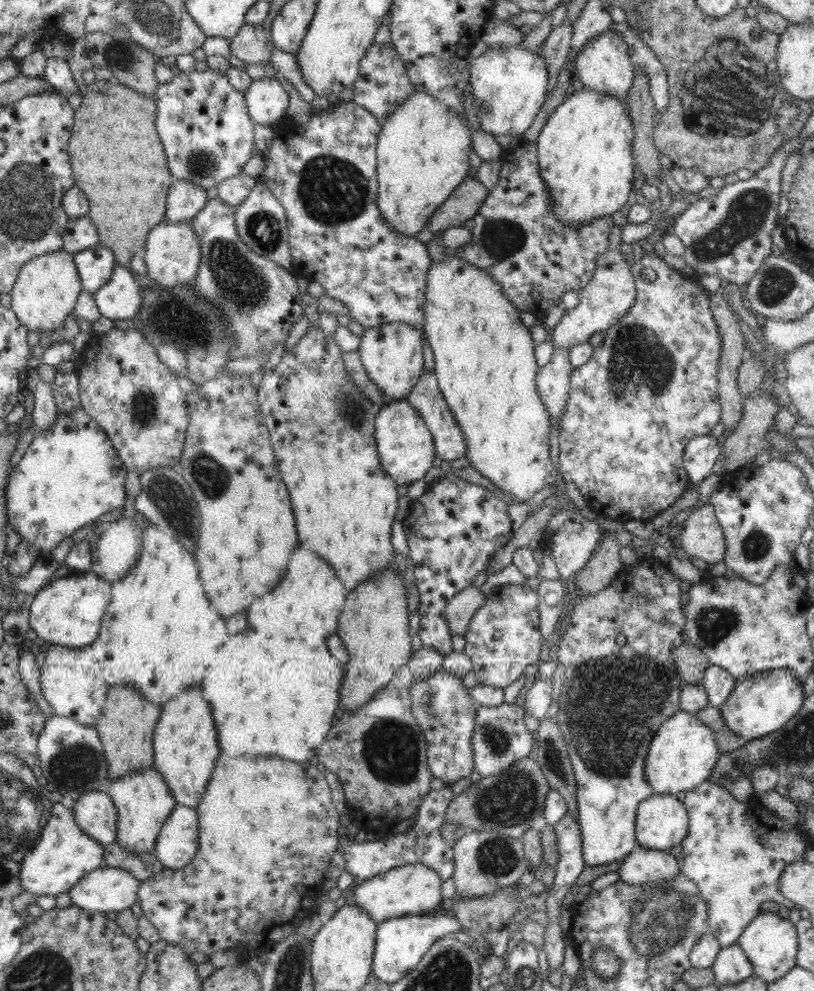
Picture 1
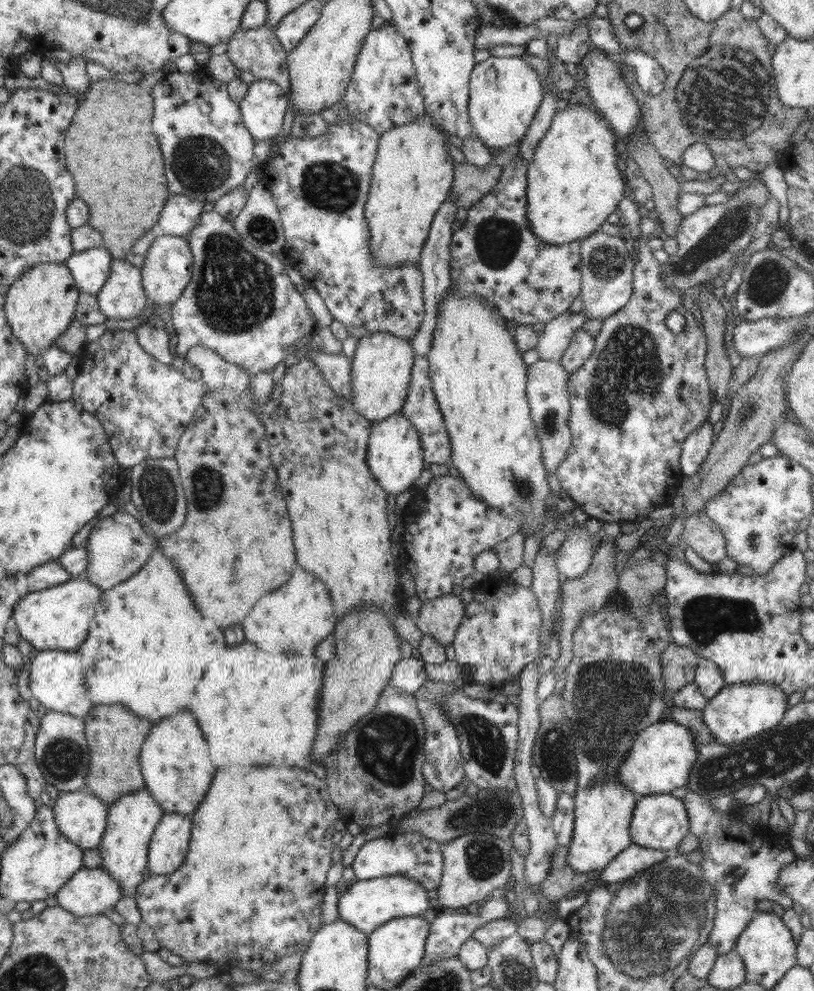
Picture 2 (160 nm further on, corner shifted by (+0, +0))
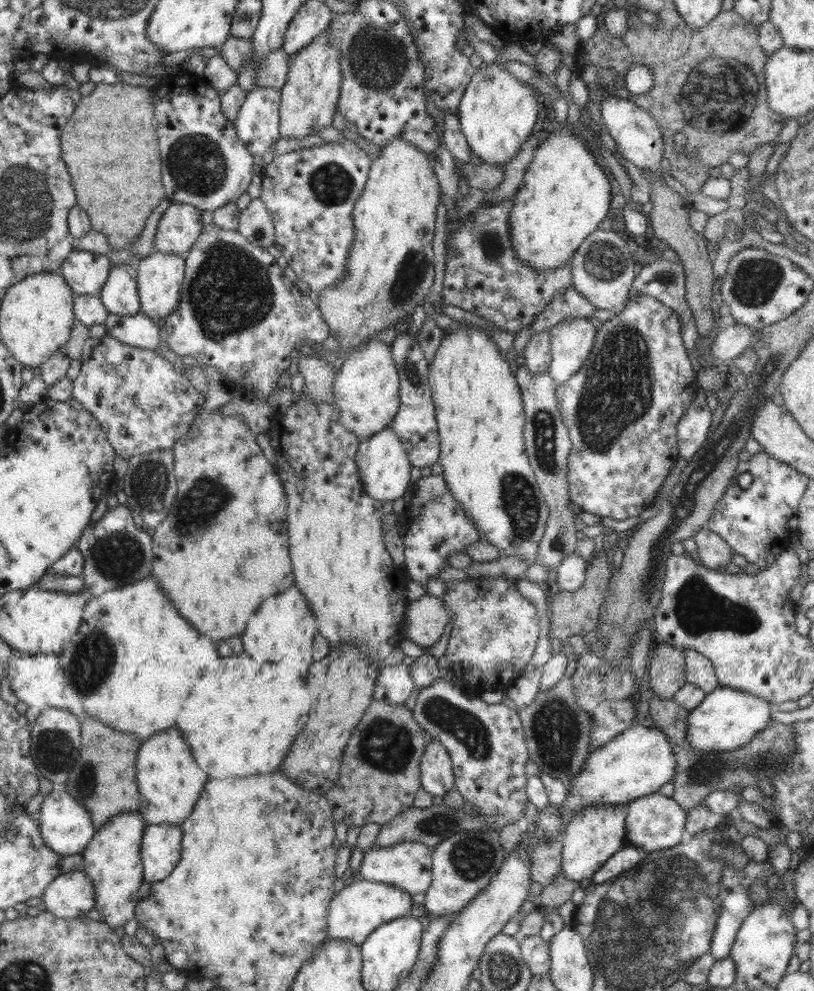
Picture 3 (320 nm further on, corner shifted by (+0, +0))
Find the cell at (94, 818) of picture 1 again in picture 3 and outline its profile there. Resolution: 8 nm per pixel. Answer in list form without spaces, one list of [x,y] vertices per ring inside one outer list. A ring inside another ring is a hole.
[[[65,790],[50,791],[43,797],[44,801],[36,819],[39,822],[41,837],[46,846],[56,854],[64,856],[82,853],[86,845],[93,840],[94,833],[97,831],[90,818],[90,813]]]

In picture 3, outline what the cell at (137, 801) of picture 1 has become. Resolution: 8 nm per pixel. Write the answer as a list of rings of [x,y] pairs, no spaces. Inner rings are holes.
[[[139,810],[113,816],[94,833],[81,855],[83,867],[95,890],[93,915],[116,930],[128,920],[135,918],[137,904],[141,897],[138,888],[144,881],[144,869],[140,856],[140,845],[144,829],[148,824],[139,814]]]

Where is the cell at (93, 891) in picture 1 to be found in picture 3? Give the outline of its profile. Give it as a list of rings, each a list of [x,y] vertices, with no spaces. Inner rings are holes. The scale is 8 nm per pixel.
[[[68,871],[54,878],[41,896],[42,909],[58,918],[93,914],[95,890],[84,871]]]

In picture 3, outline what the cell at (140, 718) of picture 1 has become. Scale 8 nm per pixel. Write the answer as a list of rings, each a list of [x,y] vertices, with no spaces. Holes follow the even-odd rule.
[[[84,714],[81,722],[80,763],[69,772],[65,791],[90,813],[96,829],[109,822],[113,816],[134,812],[141,803],[136,782],[135,762],[141,742],[130,735],[106,726],[101,720]]]

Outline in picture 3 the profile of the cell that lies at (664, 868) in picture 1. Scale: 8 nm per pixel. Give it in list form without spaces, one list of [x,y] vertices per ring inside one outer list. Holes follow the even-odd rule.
[[[627,844],[620,850],[617,850],[594,874],[593,883],[603,884],[607,881],[616,879],[622,872],[632,870],[638,866],[641,860],[644,860],[647,851]]]

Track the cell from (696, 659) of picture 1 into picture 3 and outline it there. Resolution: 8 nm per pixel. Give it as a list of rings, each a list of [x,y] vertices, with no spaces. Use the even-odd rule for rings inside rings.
[[[667,644],[655,649],[646,673],[654,695],[673,699],[676,692],[687,684],[686,656],[683,652],[684,649]]]

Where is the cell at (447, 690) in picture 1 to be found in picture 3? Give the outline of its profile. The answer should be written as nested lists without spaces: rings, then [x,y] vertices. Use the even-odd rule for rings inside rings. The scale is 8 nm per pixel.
[[[431,738],[419,764],[422,788],[432,797],[444,797],[455,786],[453,766],[447,748]]]

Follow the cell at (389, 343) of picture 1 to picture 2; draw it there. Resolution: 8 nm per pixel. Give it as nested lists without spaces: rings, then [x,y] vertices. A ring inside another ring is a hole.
[[[374,332],[358,339],[351,364],[352,404],[372,424],[396,414],[404,406],[408,394],[415,350],[409,339],[387,332]]]

